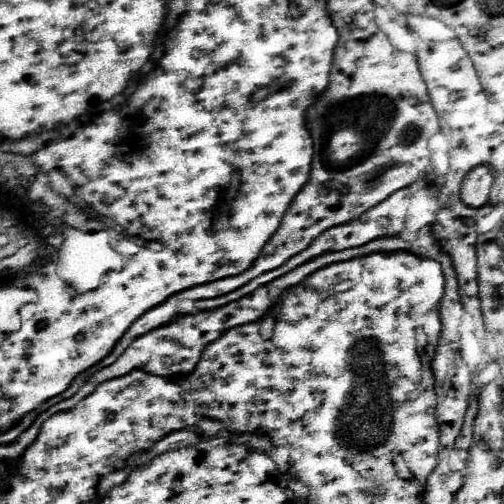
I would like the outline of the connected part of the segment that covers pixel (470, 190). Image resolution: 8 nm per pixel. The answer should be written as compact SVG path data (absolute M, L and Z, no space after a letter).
M486 165L474 167L462 181L462 189L460 189L462 203L472 209L484 207L488 203L488 193L490 193L492 181L494 181L494 175L492 175L490 167L486 167Z

